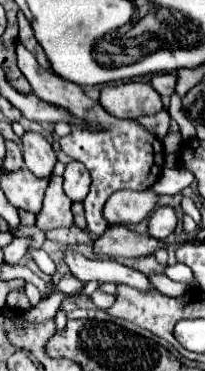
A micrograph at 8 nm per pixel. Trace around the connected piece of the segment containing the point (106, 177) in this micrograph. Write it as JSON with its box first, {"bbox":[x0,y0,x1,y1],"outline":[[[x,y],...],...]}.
{"bbox":[16,41,164,235],"outline":[[[18,41],[16,45],[16,55],[18,55],[18,67],[24,73],[24,77],[30,81],[32,85],[32,93],[50,105],[62,107],[66,109],[72,117],[80,117],[82,121],[86,121],[86,125],[90,127],[80,127],[80,125],[72,125],[70,135],[60,139],[60,147],[62,151],[72,157],[74,161],[84,163],[84,167],[88,167],[92,183],[90,183],[90,193],[88,197],[82,201],[84,209],[86,209],[86,219],[88,219],[88,229],[94,235],[102,235],[108,229],[108,221],[102,215],[104,203],[108,201],[108,197],[118,191],[118,189],[134,189],[134,191],[142,191],[148,189],[156,183],[156,179],[160,177],[162,171],[162,163],[160,159],[164,157],[164,151],[160,149],[158,143],[158,157],[154,155],[154,143],[156,137],[152,133],[148,133],[148,129],[144,129],[138,121],[132,119],[116,119],[110,113],[104,111],[104,107],[98,101],[92,101],[80,85],[66,81],[46,69],[42,69],[36,61],[36,57]]]}

